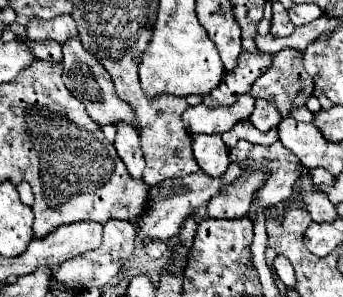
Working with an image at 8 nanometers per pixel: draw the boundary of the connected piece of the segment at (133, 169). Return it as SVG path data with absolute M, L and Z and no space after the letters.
M118 123L116 127L118 127L118 135L116 135L114 147L120 159L124 161L128 175L134 179L142 179L142 171L146 163L140 147L140 135L134 131L134 127L126 127L126 123Z

